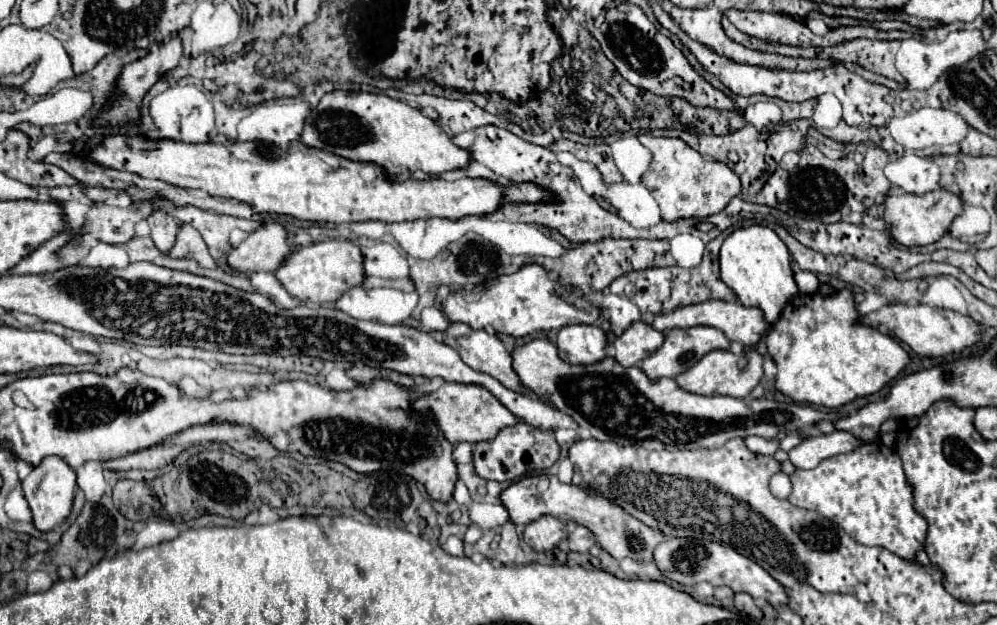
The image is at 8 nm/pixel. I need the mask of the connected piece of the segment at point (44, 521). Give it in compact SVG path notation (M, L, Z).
M48 456L44 458L44 462L40 462L40 466L32 468L26 480L22 480L22 490L32 508L34 526L40 532L50 532L56 524L64 522L72 510L72 500L76 492L76 472L62 458Z

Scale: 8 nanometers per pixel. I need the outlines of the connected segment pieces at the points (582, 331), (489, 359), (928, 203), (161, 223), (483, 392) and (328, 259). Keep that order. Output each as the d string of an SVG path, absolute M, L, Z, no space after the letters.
M568 324L558 332L558 356L568 364L592 364L602 360L606 334L600 326Z
M452 322L442 332L442 336L444 336L444 344L452 346L470 368L494 376L504 386L508 386L516 392L530 394L528 390L524 390L520 386L516 372L512 370L510 352L504 348L504 344L492 332L474 330L468 324Z
M934 190L928 194L902 194L902 196L888 196L884 200L884 222L892 238L902 246L924 246L942 238L948 230L954 216L962 210L962 202L956 194L948 190Z
M156 210L156 212L152 212L148 216L148 224L150 224L150 230L152 230L150 236L152 236L156 248L160 252L168 254L172 250L172 246L176 244L176 234L180 230L178 220L172 218L172 216L168 216L166 212Z
M442 384L434 392L426 392L418 398L410 400L410 408L422 414L424 418L432 416L436 420L438 430L446 436L448 442L482 442L494 438L504 426L512 426L518 422L518 418L504 408L498 398L494 398L486 388L476 384Z
M322 240L322 242L312 242L308 246L300 246L292 250L282 266L274 272L276 280L288 290L290 296L306 302L332 302L344 290L362 284L364 280L364 270L362 270L362 252L360 248L350 242L350 240Z

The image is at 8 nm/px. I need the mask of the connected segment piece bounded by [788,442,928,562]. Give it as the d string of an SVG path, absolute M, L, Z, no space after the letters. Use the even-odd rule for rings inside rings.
M870 442L852 452L830 456L812 470L796 470L790 474L790 480L792 494L788 500L794 506L830 518L856 542L882 546L910 562L916 562L916 554L924 550L928 522L914 508L914 488L908 482L902 460L894 448L886 450L880 442Z

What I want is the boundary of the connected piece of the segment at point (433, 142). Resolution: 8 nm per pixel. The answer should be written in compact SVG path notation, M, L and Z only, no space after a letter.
M334 90L322 96L316 110L310 112L304 124L302 142L310 148L334 152L354 162L380 164L388 174L412 174L416 170L442 174L448 170L466 168L472 162L468 150L452 142L452 134L418 108L394 100L386 94Z

